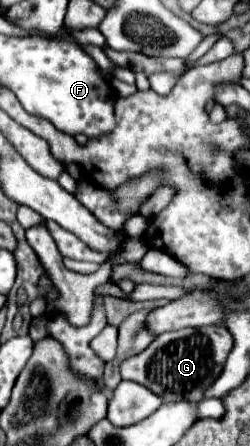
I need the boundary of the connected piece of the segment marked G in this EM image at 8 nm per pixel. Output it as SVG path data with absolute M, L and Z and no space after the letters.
M203 326L203 328L183 328L179 332L165 332L151 342L143 354L137 354L123 362L121 376L123 380L133 380L137 384L147 386L155 394L159 394L165 402L189 400L197 402L203 396L203 390L219 378L225 360L233 348L233 336L229 330L221 326Z

